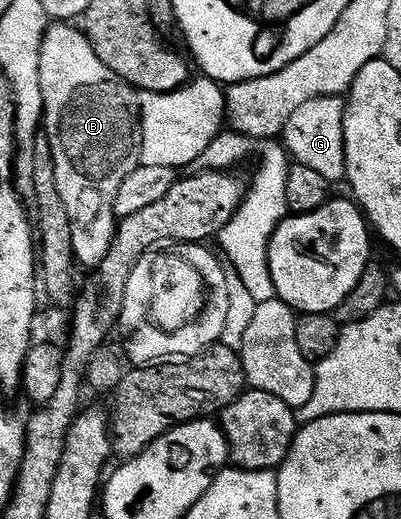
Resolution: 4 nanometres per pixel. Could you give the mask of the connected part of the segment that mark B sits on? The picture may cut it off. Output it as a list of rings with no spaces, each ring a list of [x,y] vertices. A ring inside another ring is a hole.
[[[53,24],[50,25],[49,31],[43,36],[41,60],[39,62],[39,80],[43,88],[43,108],[45,109],[43,133],[51,144],[51,156],[55,160],[55,180],[59,184],[59,196],[63,196],[63,204],[67,208],[67,216],[71,216],[71,244],[73,245],[74,259],[82,267],[85,265],[90,266],[90,268],[96,268],[101,265],[103,256],[107,256],[107,252],[115,240],[115,232],[117,231],[117,223],[119,221],[115,212],[115,204],[119,196],[119,188],[123,188],[123,180],[127,180],[127,176],[134,174],[141,166],[141,149],[143,148],[141,99],[138,91],[127,85],[119,76],[115,76],[115,72],[111,72],[111,68],[107,68],[107,64],[103,64],[103,60],[99,60],[99,56],[95,56],[95,48],[91,48],[91,44],[87,40],[85,33],[78,29],[78,27],[76,30],[73,26],[76,25]]]

